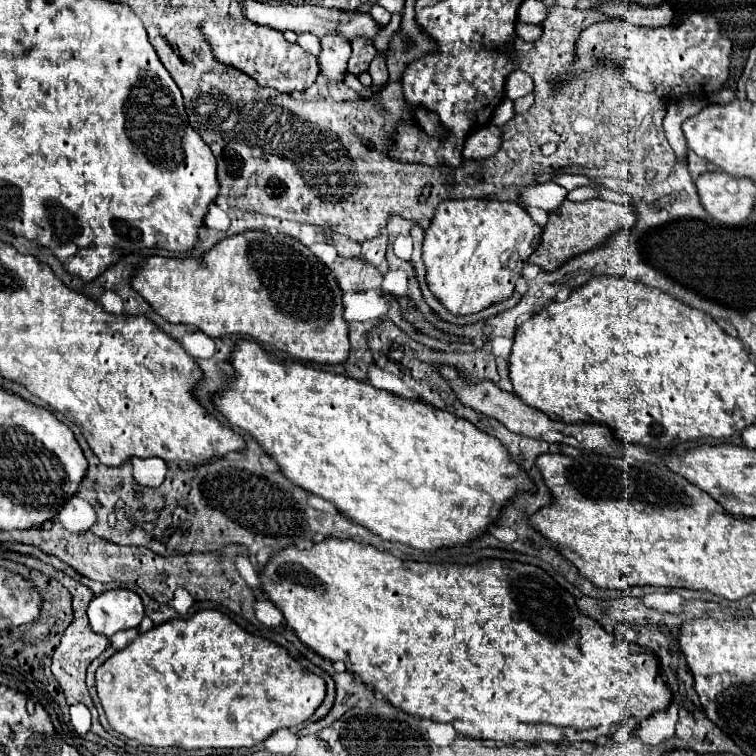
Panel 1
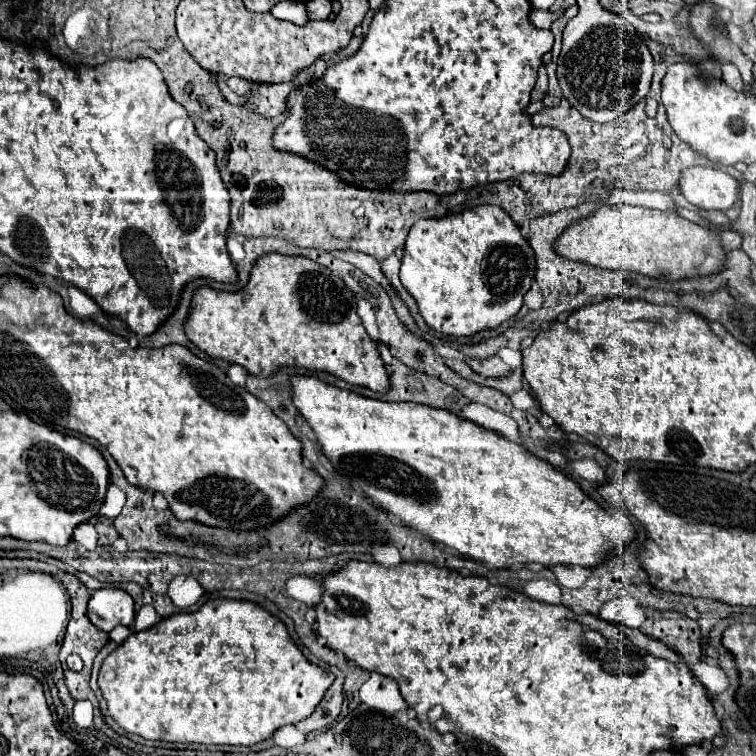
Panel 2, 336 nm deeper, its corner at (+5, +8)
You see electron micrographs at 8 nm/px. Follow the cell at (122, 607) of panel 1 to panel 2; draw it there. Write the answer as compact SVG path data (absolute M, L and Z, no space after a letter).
M100 589L94 591L88 603L88 617L92 625L110 633L116 625L132 625L134 601L122 589Z

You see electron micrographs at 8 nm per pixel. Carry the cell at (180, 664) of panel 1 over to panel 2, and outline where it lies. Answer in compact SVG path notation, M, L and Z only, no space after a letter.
M214 599L206 601L196 613L176 613L168 619L162 619L154 627L146 631L134 631L122 645L118 645L102 663L100 675L98 675L98 687L108 703L108 711L114 717L114 721L128 733L136 733L144 739L160 739L160 741L182 741L182 743L206 743L206 745L256 745L268 737L286 723L298 723L312 715L316 705L322 701L326 689L334 683L334 675L330 671L324 671L318 665L312 665L302 651L296 647L292 637L288 635L286 625L276 619L270 611L266 611L262 605L252 601L238 601L238 599Z

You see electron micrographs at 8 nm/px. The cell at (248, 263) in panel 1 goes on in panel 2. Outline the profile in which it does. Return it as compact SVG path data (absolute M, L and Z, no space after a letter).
M270 253L258 259L250 273L248 285L240 293L202 287L194 295L192 313L186 321L186 335L200 351L208 353L210 357L240 365L256 377L270 377L282 367L302 367L308 371L326 371L350 385L366 387L376 393L386 393L390 389L388 371L380 357L378 343L370 339L360 315L356 313L354 293L330 269L310 259Z

